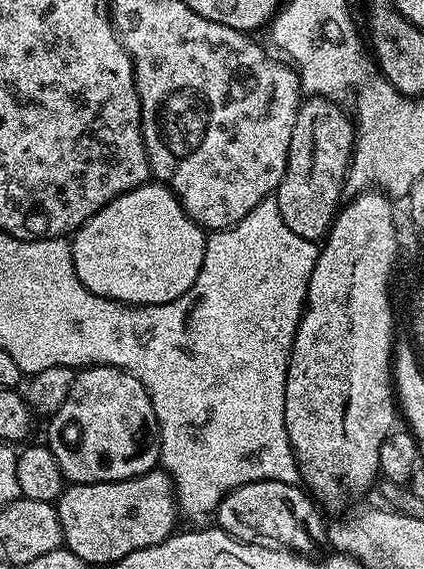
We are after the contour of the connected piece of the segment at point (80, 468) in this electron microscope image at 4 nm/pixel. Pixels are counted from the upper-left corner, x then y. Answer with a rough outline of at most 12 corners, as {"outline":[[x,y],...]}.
{"outline":[[90,365],[49,416],[70,483],[159,466],[158,418],[137,375]]}

